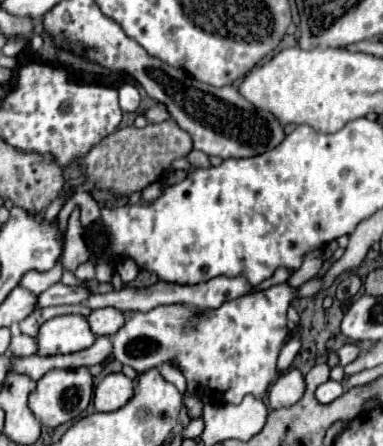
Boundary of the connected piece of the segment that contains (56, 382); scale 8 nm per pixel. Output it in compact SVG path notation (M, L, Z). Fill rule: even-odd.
M88 368L50 370L48 374L44 374L38 380L36 390L28 398L28 406L44 426L56 428L60 424L66 424L66 422L74 420L82 410L86 410L86 406L92 398L92 388L94 388L94 380L92 380Z

